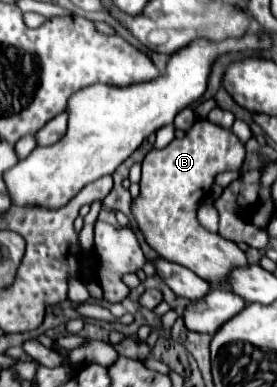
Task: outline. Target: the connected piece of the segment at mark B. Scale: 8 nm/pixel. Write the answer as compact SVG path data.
M200 119L182 139L170 141L164 149L152 149L144 157L140 195L132 201L132 213L148 245L164 259L194 271L214 287L226 287L232 271L248 267L248 259L234 241L200 227L196 221L196 209L198 201L208 195L216 175L224 171L240 171L244 159L246 145L230 129Z

